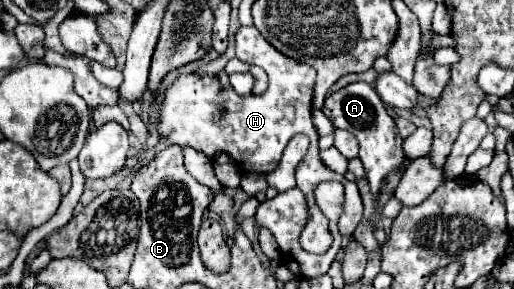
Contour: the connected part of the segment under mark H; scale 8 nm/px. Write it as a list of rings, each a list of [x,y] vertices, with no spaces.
[[[253,25],[241,26],[235,32],[235,50],[237,58],[241,58],[247,64],[255,64],[267,72],[269,88],[261,96],[255,94],[239,96],[233,92],[233,88],[223,88],[215,74],[181,74],[165,90],[165,98],[159,108],[159,136],[161,140],[167,140],[177,146],[191,146],[203,152],[209,160],[213,160],[215,154],[223,152],[237,164],[241,174],[247,172],[269,174],[277,168],[287,142],[297,134],[305,134],[309,138],[309,150],[305,158],[299,162],[295,174],[297,188],[305,194],[309,206],[307,226],[301,232],[301,248],[309,250],[311,254],[325,254],[333,244],[333,236],[329,234],[327,218],[315,204],[313,188],[323,180],[339,180],[345,186],[345,208],[339,218],[339,230],[343,236],[351,236],[357,224],[361,222],[363,202],[357,184],[329,170],[319,158],[319,146],[317,146],[319,134],[311,120],[311,94],[313,94],[315,70],[293,58],[285,58]]]

